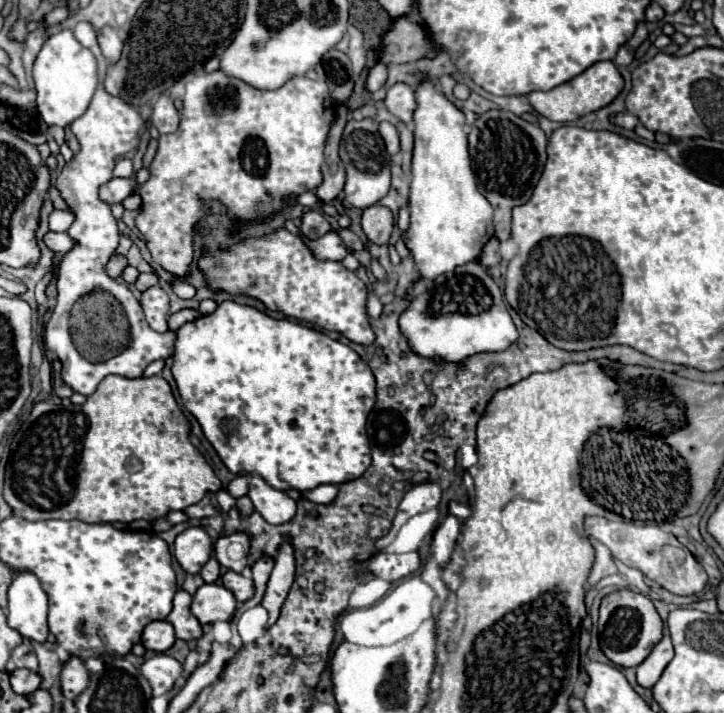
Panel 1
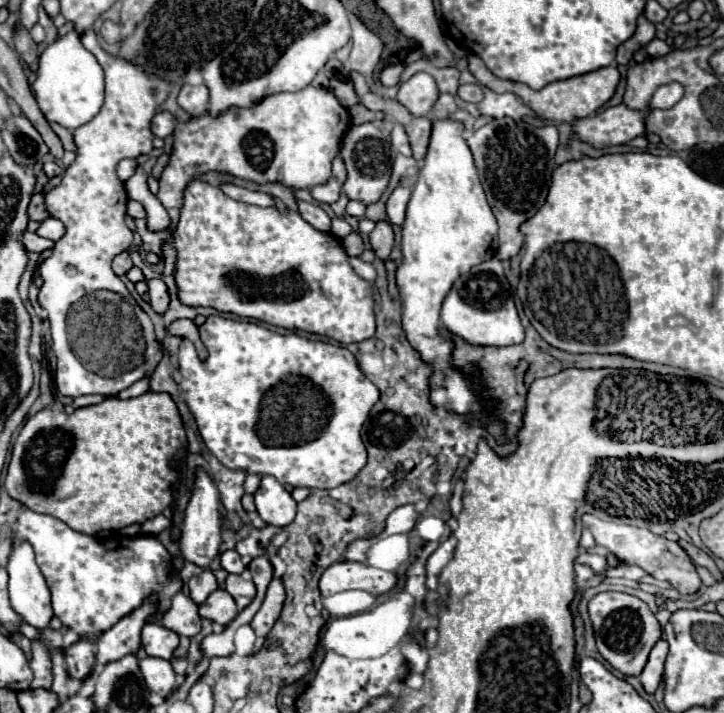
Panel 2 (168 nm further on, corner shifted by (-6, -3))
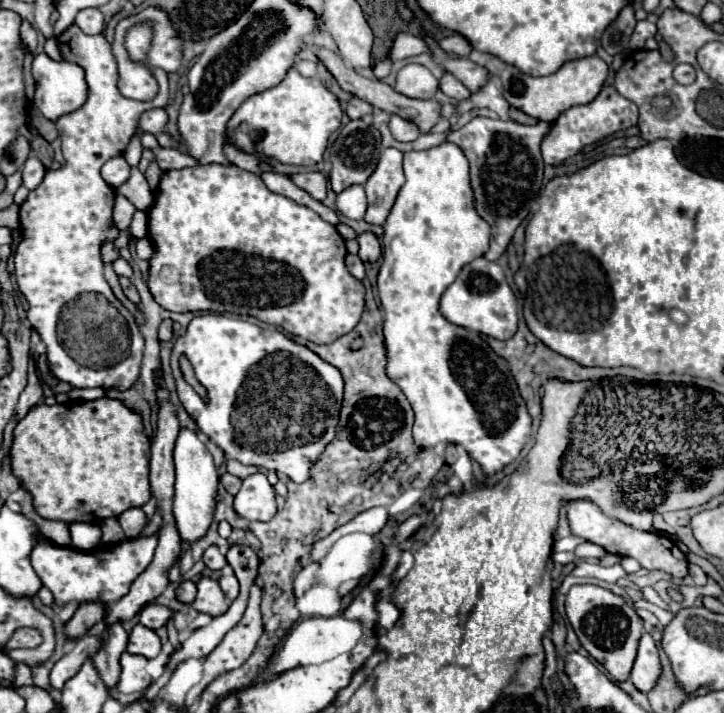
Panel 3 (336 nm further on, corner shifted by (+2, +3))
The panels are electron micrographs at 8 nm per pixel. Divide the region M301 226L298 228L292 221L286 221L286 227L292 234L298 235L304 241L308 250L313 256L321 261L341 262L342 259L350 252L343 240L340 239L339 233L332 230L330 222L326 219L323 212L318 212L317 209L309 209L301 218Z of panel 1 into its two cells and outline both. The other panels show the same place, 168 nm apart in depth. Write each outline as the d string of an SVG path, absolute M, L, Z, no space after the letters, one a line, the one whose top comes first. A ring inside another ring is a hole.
M309 209L309 212L302 216L301 221L302 225L299 230L308 239L315 240L315 238L320 238L320 236L333 231L330 222L326 219L326 215L323 212L318 212L317 209Z
M286 221L286 227L292 234L298 235L304 241L308 250L312 252L313 256L321 261L341 262L342 259L350 252L343 240L340 239L339 233L330 231L320 238L315 240L308 239L307 236L302 234L297 226L292 221Z

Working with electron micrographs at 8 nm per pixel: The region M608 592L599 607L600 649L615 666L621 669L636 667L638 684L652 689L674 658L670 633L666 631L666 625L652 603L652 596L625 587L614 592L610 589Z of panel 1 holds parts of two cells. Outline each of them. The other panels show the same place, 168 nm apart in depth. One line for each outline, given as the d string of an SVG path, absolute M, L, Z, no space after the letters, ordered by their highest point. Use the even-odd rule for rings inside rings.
M625 587L614 592L610 589L608 592L599 607L600 649L621 669L638 667L652 653L654 646L662 640L666 625L652 603L652 596L642 595Z
M663 631L663 638L654 646L652 653L636 667L637 682L644 688L655 686L662 676L664 669L674 658L674 646L670 633Z

